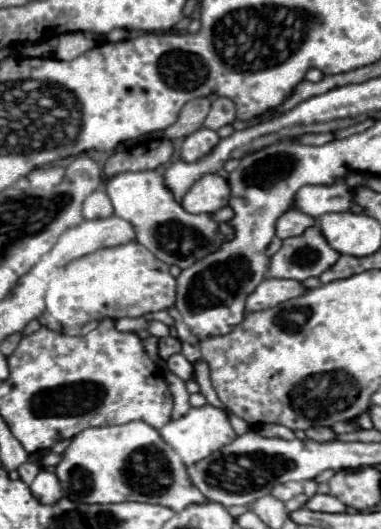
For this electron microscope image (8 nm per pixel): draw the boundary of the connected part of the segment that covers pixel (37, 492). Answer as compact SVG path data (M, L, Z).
M41 470L39 476L31 482L31 492L41 504L55 504L63 498L59 480L55 480L55 474L47 470Z

